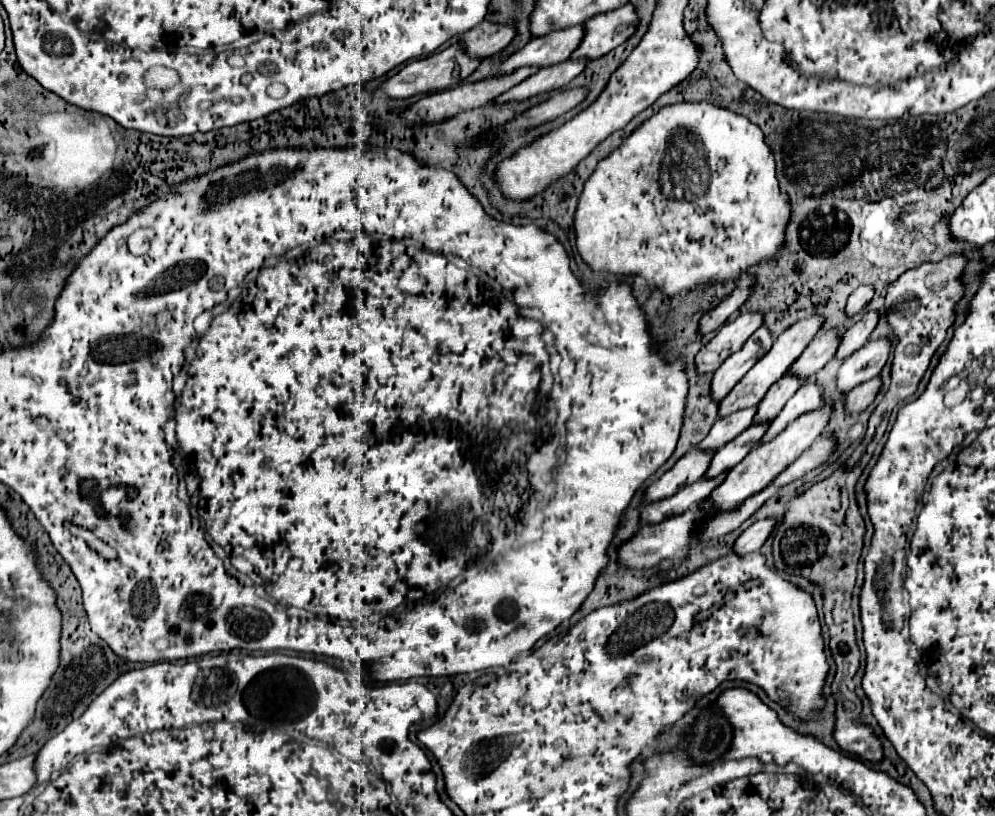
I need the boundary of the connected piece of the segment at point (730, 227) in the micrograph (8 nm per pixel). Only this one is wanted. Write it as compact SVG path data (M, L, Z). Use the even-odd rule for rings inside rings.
M680 102L674 106L666 106L662 108L658 114L654 114L650 120L646 120L638 130L634 130L632 136L628 136L624 140L624 144L612 152L606 160L602 160L598 164L598 168L594 170L594 174L588 178L588 182L584 184L584 192L580 194L580 202L576 208L576 216L574 216L574 228L576 228L576 246L580 250L582 260L592 268L592 270L608 270L609 273L615 275L635 274L642 277L648 284L657 286L664 294L674 296L684 288L690 288L696 282L728 282L728 280L738 280L740 274L748 272L748 268L756 266L762 260L774 258L778 248L784 242L784 228L786 222L790 218L790 208L788 208L788 196L784 196L784 192L780 192L778 188L778 180L776 180L776 164L774 164L774 156L770 152L770 148L764 142L764 134L758 126L754 126L748 118L734 114L730 110L724 108L716 108L712 104L706 102ZM680 136L694 136L696 142L700 142L704 156L700 156L700 168L696 168L698 158L690 156L690 150L682 150L686 148L684 144L674 144L674 140Z

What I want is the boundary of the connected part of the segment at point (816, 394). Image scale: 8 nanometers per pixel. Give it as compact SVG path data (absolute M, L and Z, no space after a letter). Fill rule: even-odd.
M806 384L802 386L788 402L786 406L782 408L782 412L772 420L766 436L762 438L762 442L770 442L776 434L780 434L792 420L796 420L798 416L814 410L814 408L820 408L824 402L824 392L822 392L822 386L818 384Z

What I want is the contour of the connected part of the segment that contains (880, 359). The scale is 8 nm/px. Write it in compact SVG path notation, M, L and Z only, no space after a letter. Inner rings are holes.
M888 336L870 340L864 348L856 350L838 370L838 386L842 390L852 390L854 386L878 376L886 366L892 352L892 340Z

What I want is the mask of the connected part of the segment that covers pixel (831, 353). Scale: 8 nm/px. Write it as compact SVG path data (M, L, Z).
M832 328L832 332L816 336L802 356L792 364L790 372L798 378L808 378L824 368L836 356L836 340L840 340L840 332L844 332L844 328Z

